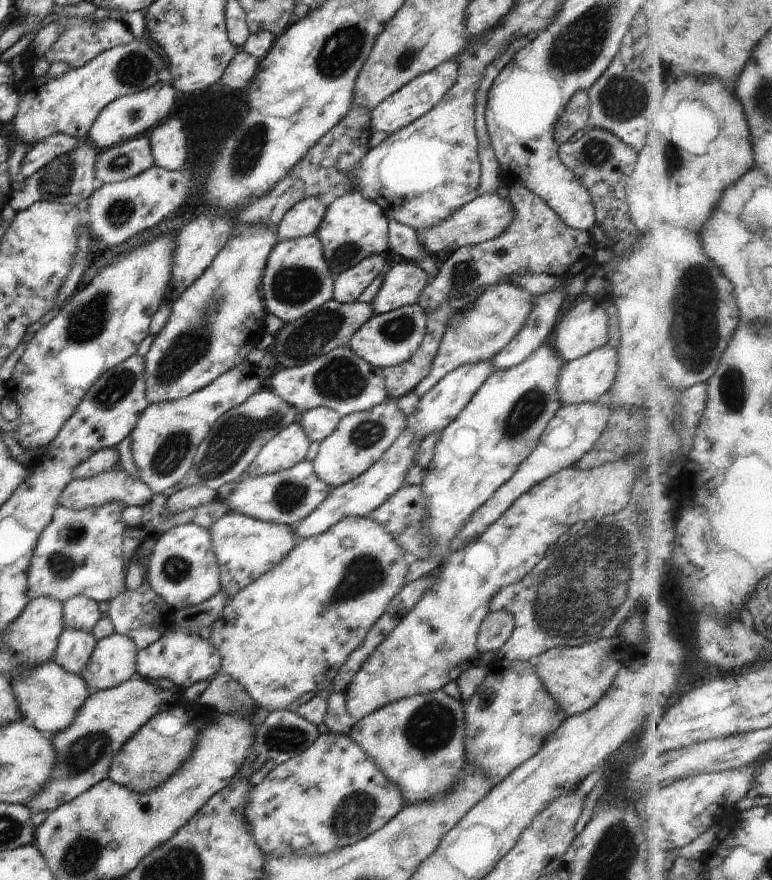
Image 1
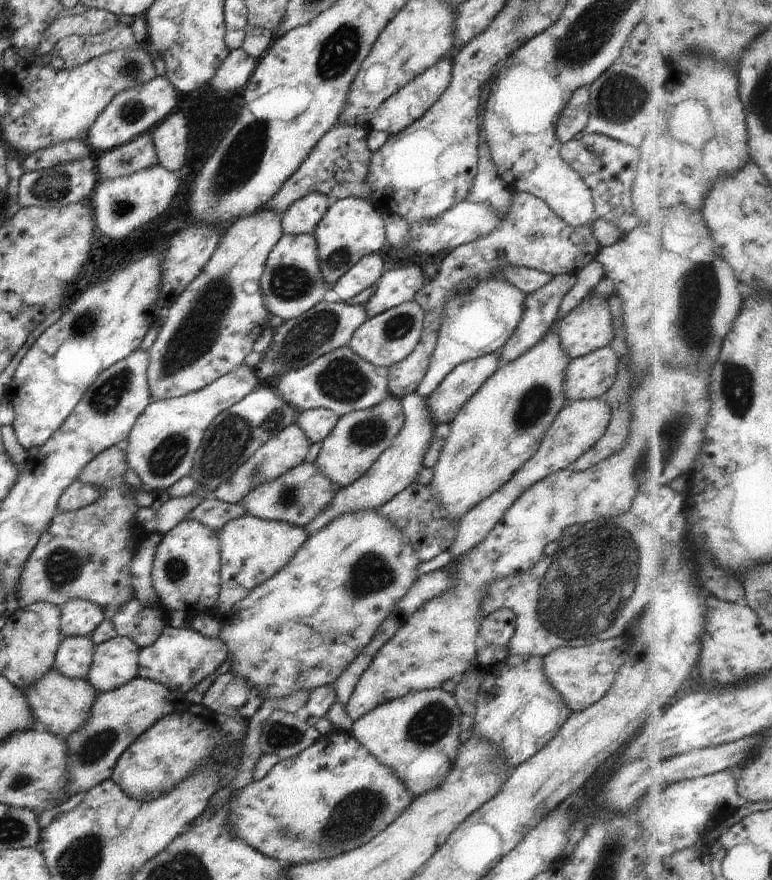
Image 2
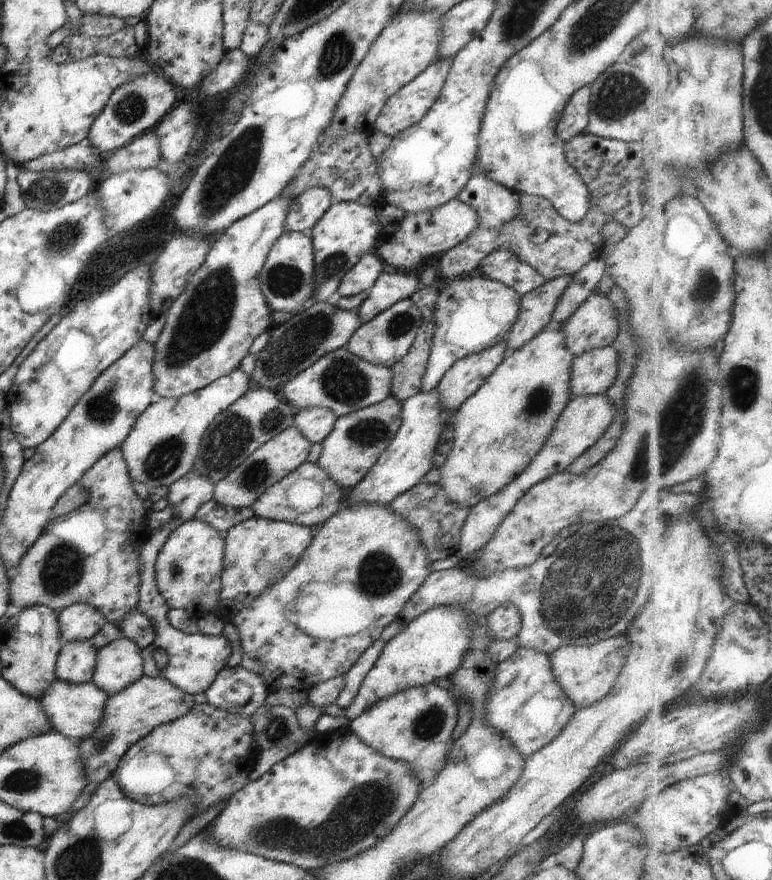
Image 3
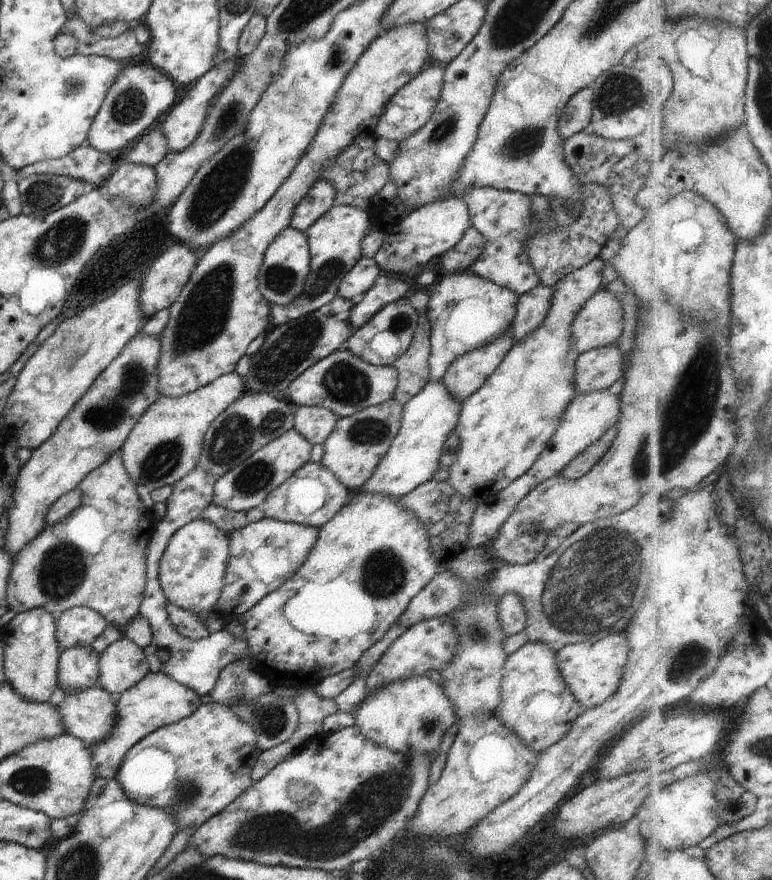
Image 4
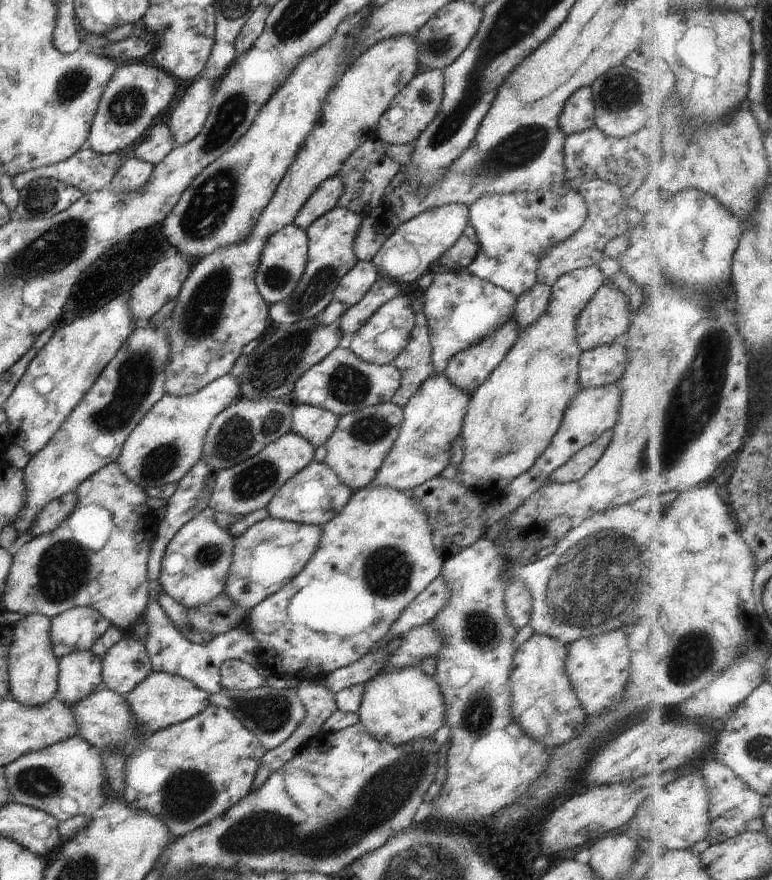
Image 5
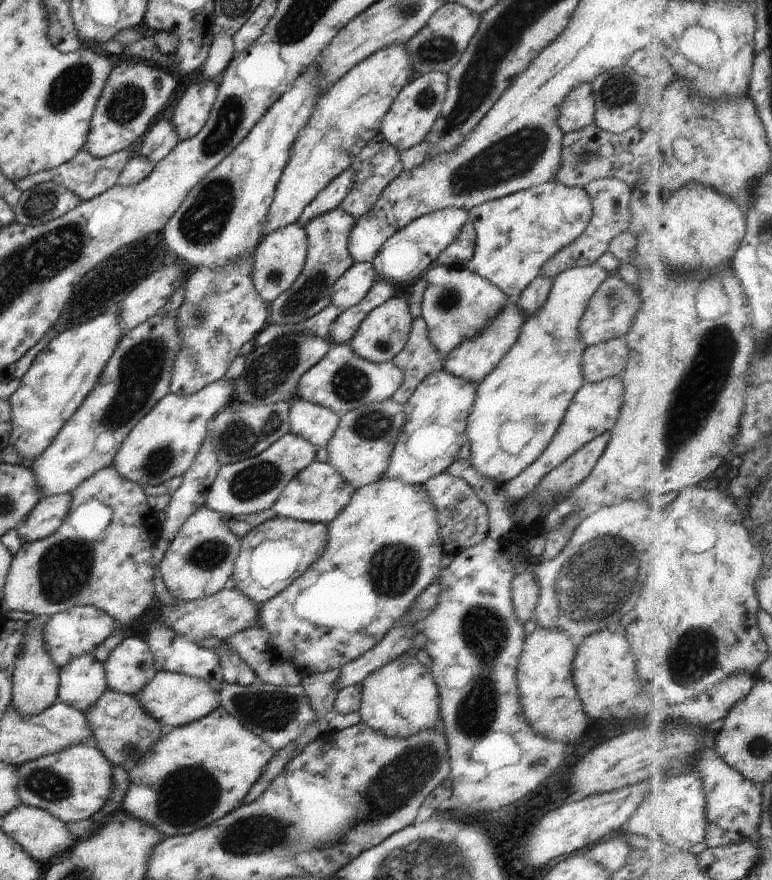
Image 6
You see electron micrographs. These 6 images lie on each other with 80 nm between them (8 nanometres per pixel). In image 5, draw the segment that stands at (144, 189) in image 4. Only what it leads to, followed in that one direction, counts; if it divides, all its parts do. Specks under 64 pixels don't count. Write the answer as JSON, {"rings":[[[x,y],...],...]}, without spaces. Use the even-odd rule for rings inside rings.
{"rings":[[[133,157],[125,159],[124,164],[110,181],[108,188],[114,191],[135,191],[145,185],[153,175],[153,165]]]}

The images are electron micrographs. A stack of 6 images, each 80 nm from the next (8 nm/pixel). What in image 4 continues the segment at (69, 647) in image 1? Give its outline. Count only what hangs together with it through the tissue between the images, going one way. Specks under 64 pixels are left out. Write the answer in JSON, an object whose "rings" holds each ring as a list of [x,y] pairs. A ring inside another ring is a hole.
{"rings":[[[83,646],[63,650],[57,671],[57,686],[66,693],[94,687],[98,684],[99,654]]]}

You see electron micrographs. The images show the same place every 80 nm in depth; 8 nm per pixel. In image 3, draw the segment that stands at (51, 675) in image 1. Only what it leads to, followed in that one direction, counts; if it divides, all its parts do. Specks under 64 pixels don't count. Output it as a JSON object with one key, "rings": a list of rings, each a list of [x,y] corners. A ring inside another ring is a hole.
{"rings":[[[55,679],[38,700],[48,715],[53,730],[63,734],[66,738],[79,742],[88,738],[100,726],[105,715],[103,710],[107,698],[107,692],[100,690],[93,682],[72,684]]]}

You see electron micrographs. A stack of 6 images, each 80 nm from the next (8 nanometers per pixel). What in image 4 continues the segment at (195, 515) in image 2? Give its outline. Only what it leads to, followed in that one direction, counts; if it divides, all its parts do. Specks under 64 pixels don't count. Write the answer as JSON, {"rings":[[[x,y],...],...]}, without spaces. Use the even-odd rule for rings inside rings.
{"rings":[[[214,503],[208,505],[202,512],[200,518],[212,522],[226,534],[230,534],[236,529],[240,530],[247,524],[259,521],[265,517],[264,511],[260,507],[249,510],[248,512],[231,511]]]}

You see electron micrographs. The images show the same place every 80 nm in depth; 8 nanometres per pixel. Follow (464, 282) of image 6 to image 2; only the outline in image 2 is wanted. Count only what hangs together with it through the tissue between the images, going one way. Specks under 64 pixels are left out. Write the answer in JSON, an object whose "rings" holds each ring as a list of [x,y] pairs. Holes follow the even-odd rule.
{"rings":[[[490,278],[478,281],[462,302],[458,295],[448,299],[443,308],[437,343],[426,374],[419,382],[417,393],[427,399],[457,364],[498,352],[519,325],[526,310],[526,295],[504,280]]]}

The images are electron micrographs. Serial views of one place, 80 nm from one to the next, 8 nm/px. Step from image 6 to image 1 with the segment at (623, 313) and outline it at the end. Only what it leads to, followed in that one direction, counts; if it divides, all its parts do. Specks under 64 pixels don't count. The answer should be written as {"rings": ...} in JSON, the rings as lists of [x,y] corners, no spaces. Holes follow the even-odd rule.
{"rings":[[[584,296],[555,324],[555,351],[568,362],[610,344],[608,321],[600,300]]]}

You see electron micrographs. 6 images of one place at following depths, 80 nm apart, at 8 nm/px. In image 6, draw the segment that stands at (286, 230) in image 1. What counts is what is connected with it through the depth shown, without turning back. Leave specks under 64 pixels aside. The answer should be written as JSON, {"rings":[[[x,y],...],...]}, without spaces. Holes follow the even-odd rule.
{"rings":[[[348,167],[342,174],[332,179],[332,182],[329,182],[326,188],[321,190],[302,212],[299,218],[302,226],[316,215],[327,213],[329,210],[339,207],[345,196],[350,192],[354,179],[355,174],[352,167]]]}

